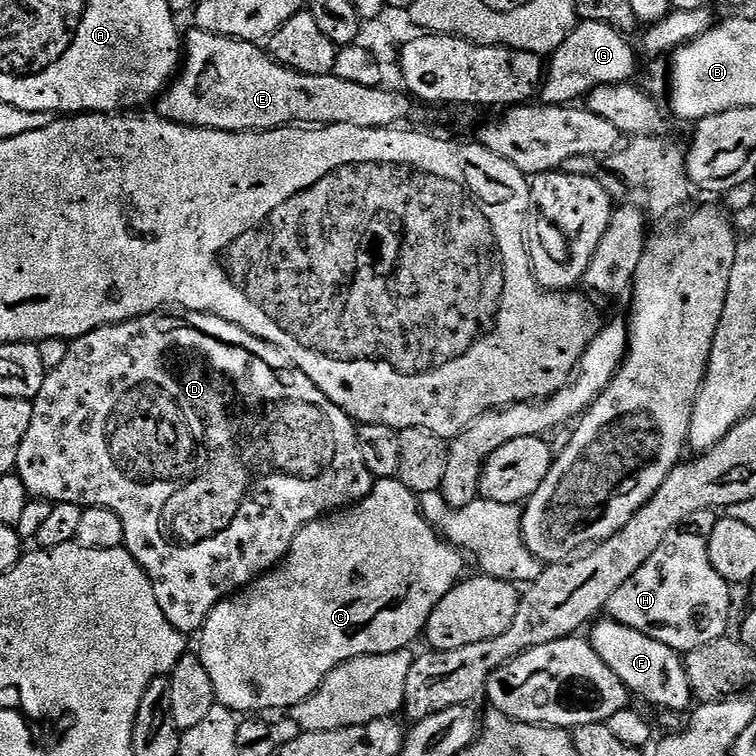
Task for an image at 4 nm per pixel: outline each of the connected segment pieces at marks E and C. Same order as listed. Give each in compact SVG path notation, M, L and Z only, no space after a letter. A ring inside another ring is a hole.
M193 27L191 31L192 33L189 36L187 33L186 36L186 67L173 79L166 95L159 101L161 104L158 115L162 120L187 124L189 128L213 128L219 132L271 130L291 125L293 122L300 126L353 124L359 128L390 128L399 125L399 120L406 119L412 112L413 101L403 91L387 92L387 87L384 86L358 86L354 82L339 80L335 74L307 76L304 72L296 72L277 62L265 49L265 53L260 49L263 47L259 43L234 40L231 36L204 32L198 27Z
M398 478L377 479L372 485L370 494L363 500L310 522L296 535L287 556L275 568L253 580L247 588L237 592L236 595L229 596L221 604L213 606L212 613L206 618L198 636L200 639L198 655L202 666L206 666L206 674L210 674L210 682L214 686L219 703L226 708L231 708L237 714L264 714L260 712L266 711L267 708L291 710L308 696L313 696L320 689L321 682L339 664L345 664L347 660L353 660L359 656L381 656L387 652L396 652L399 648L415 645L414 642L419 636L421 639L422 630L427 629L428 619L434 606L438 606L438 602L455 584L460 583L465 575L465 553L457 545L438 535L429 517L420 513L420 504L416 500L419 500L417 493L410 491Z

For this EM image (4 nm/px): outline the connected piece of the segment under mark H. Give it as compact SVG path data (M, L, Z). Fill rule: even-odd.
M677 530L664 539L664 544L648 559L630 578L630 582L622 582L618 590L610 598L606 609L611 619L626 624L670 646L674 651L687 654L698 646L706 646L706 642L714 642L729 631L728 611L732 608L732 596L728 581L724 580L718 570L710 562L707 539L696 532Z

